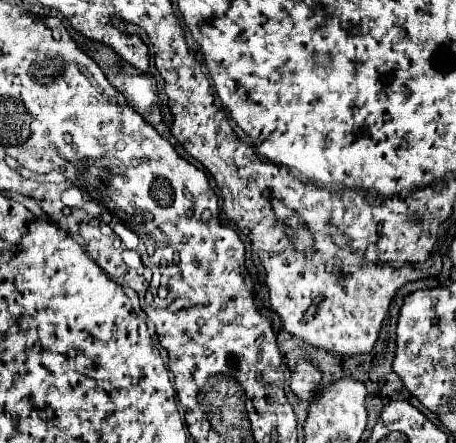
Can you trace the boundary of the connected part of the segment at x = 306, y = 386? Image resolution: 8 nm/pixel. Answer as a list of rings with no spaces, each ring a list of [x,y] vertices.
[[[297,361],[293,373],[291,373],[291,391],[299,397],[309,401],[309,397],[315,393],[321,381],[321,371],[311,361]]]

